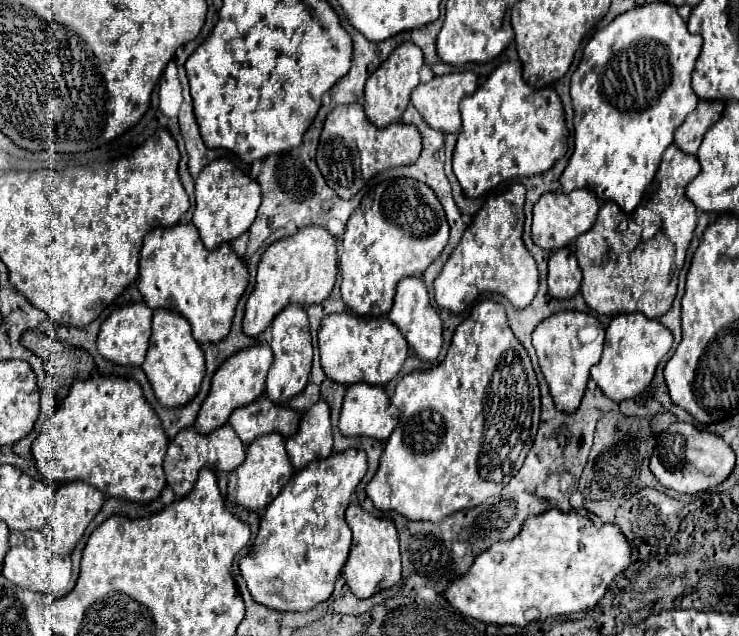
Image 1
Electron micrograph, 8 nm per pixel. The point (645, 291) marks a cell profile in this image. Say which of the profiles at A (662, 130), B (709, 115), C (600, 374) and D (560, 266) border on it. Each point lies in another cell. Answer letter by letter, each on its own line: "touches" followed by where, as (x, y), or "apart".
A: touches (644, 190)
B: touches (683, 150)
C: touches (634, 312)
D: touches (579, 268)

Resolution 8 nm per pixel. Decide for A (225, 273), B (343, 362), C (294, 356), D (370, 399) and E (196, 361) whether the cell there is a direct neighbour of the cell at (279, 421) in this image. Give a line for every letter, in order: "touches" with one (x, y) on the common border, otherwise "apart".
A: apart
B: apart
C: touches (274, 402)
D: apart
E: apart

